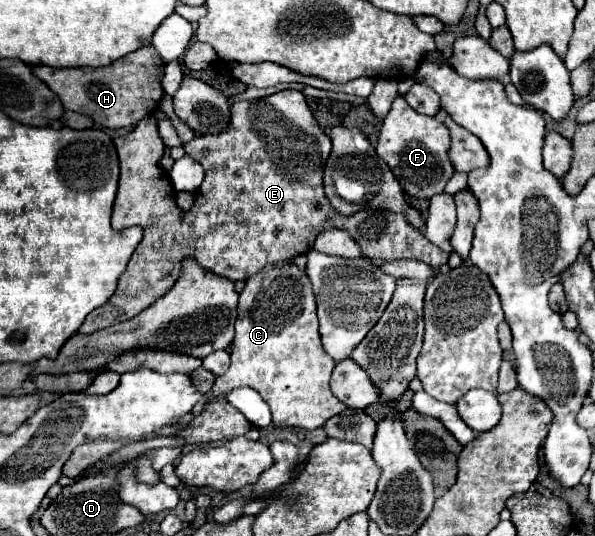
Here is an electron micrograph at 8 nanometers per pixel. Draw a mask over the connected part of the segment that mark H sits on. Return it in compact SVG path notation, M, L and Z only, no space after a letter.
M146 45L134 53L128 53L126 57L114 61L106 67L76 67L76 69L52 69L46 65L32 67L32 73L44 81L52 91L60 97L64 109L88 115L94 119L94 123L102 127L130 127L136 125L140 119L152 115L160 99L164 95L162 91L162 75L164 75L164 63L158 59L152 45Z

